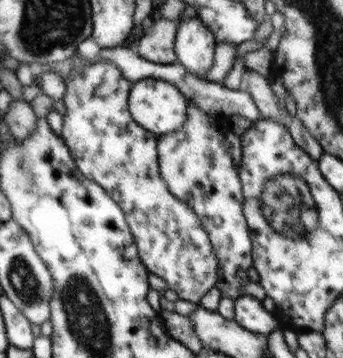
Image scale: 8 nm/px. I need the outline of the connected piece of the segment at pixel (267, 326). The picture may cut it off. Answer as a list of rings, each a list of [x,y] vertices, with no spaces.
[[[245,296],[234,300],[234,303],[234,321],[249,332],[268,335],[280,325],[276,314],[264,309],[262,300]]]

